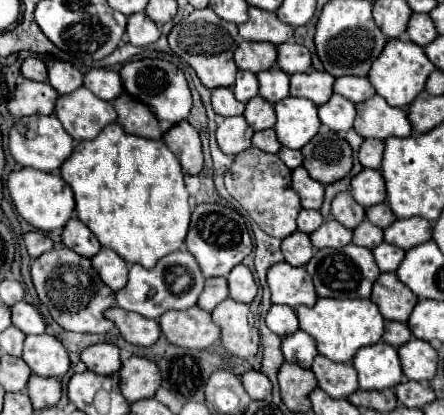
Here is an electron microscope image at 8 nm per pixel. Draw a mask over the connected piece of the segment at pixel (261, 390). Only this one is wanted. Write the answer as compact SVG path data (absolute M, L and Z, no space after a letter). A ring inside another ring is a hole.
M246 371L242 377L242 385L252 399L266 399L272 393L270 379L260 371Z

